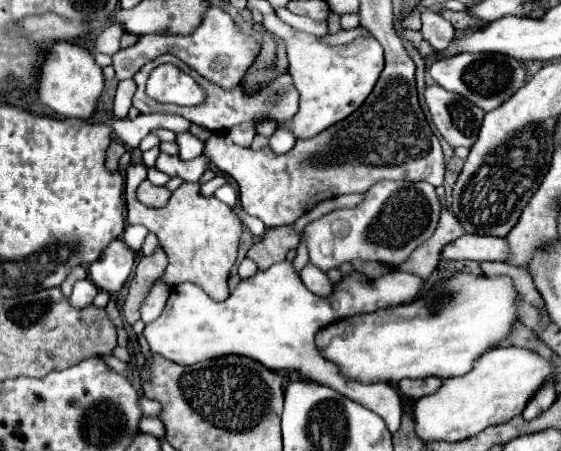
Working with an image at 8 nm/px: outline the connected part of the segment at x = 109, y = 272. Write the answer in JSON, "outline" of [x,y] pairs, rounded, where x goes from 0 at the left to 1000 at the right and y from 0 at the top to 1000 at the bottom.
{"outline":[[[201,532],[180,563],[180,572],[162,585],[159,616],[176,643],[209,652],[234,612],[237,581],[241,563],[226,554],[226,541],[216,532]]]}

